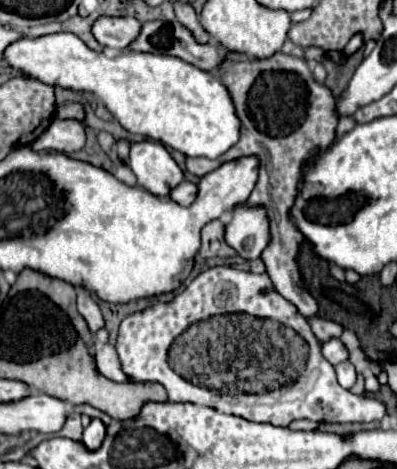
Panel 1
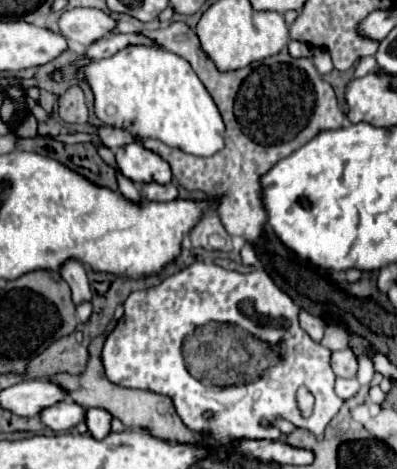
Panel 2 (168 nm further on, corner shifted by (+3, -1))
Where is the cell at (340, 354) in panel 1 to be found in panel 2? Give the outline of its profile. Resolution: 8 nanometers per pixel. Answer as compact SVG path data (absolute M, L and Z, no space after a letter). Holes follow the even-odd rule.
M349 347L341 349L341 351L333 351L331 369L339 377L355 377L355 373L357 373L357 357L355 357L355 353Z

